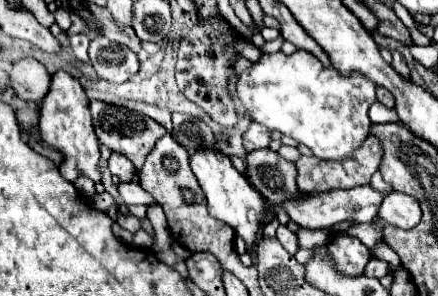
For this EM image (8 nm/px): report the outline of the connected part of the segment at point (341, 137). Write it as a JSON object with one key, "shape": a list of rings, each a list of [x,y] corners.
{"shape":[[[299,49],[293,55],[285,55],[283,51],[263,53],[257,63],[237,75],[235,93],[237,99],[243,103],[247,115],[255,123],[293,137],[295,141],[307,145],[315,157],[325,161],[341,161],[343,157],[349,157],[355,149],[361,147],[371,129],[371,119],[367,111],[375,101],[375,85],[369,79],[359,79],[359,75],[355,75],[355,79],[343,79],[337,69],[323,67],[319,59],[309,51]]]}

